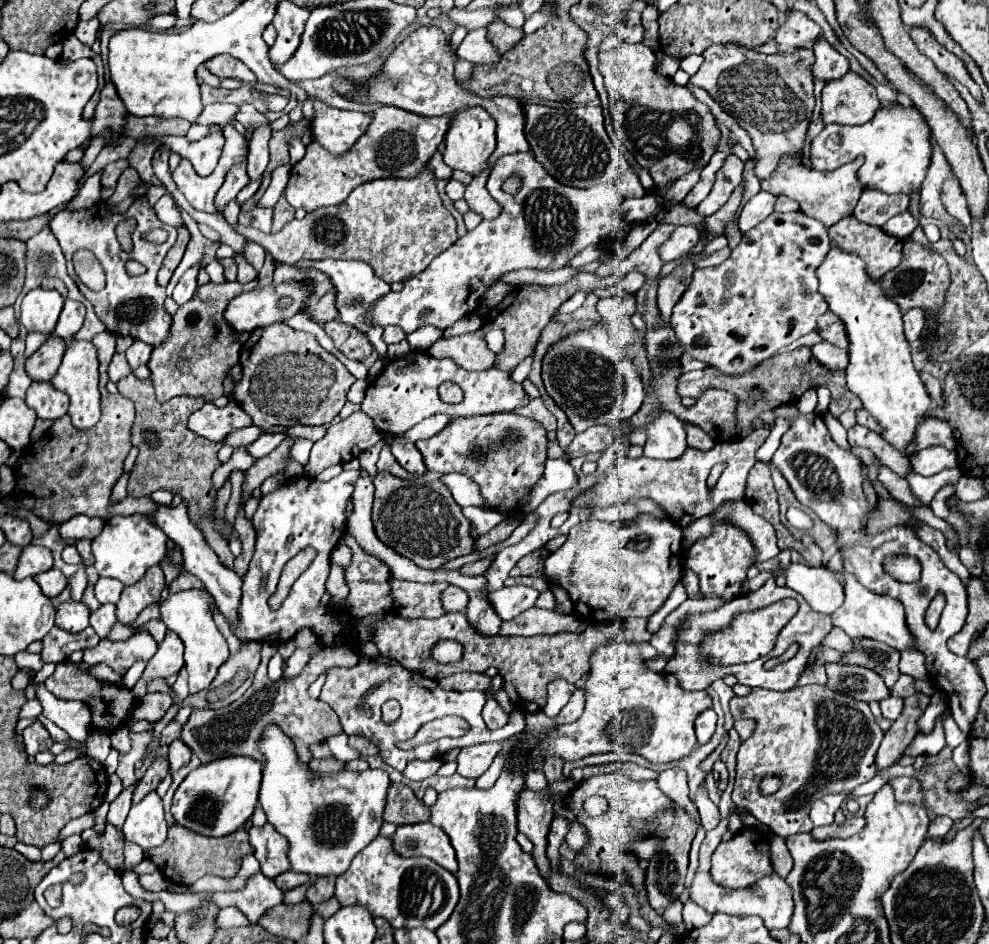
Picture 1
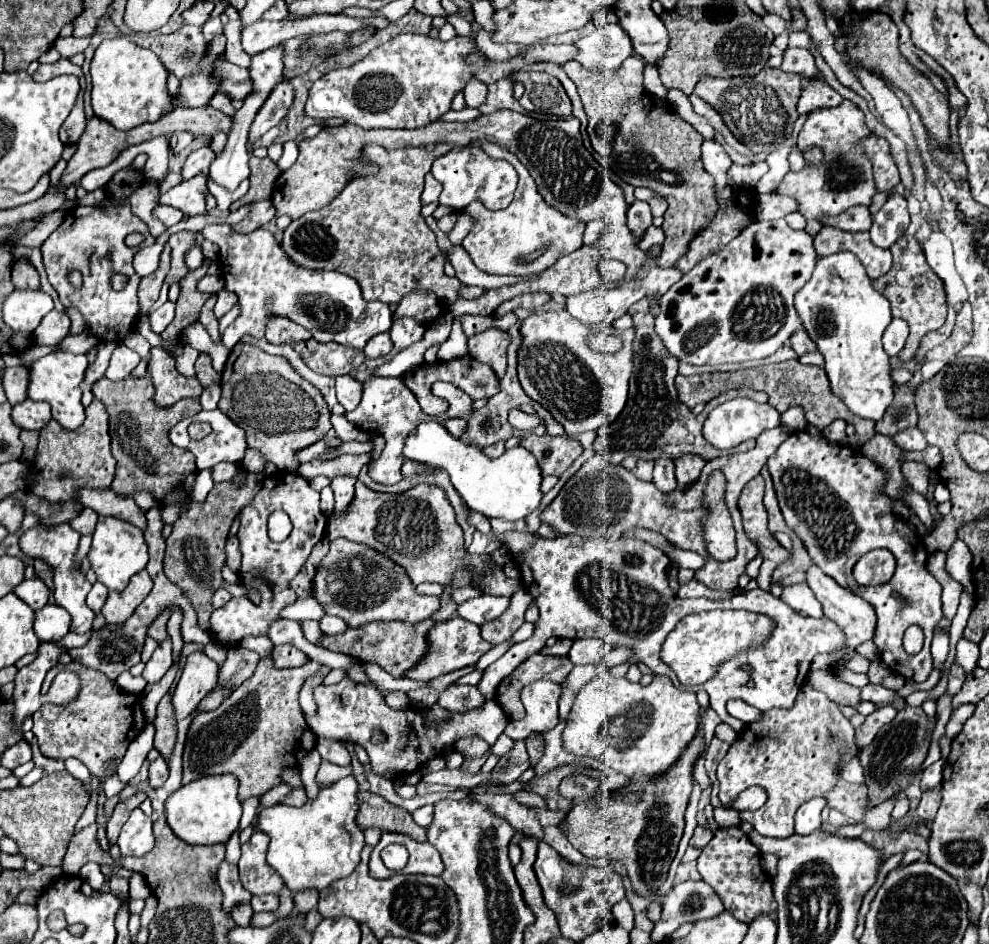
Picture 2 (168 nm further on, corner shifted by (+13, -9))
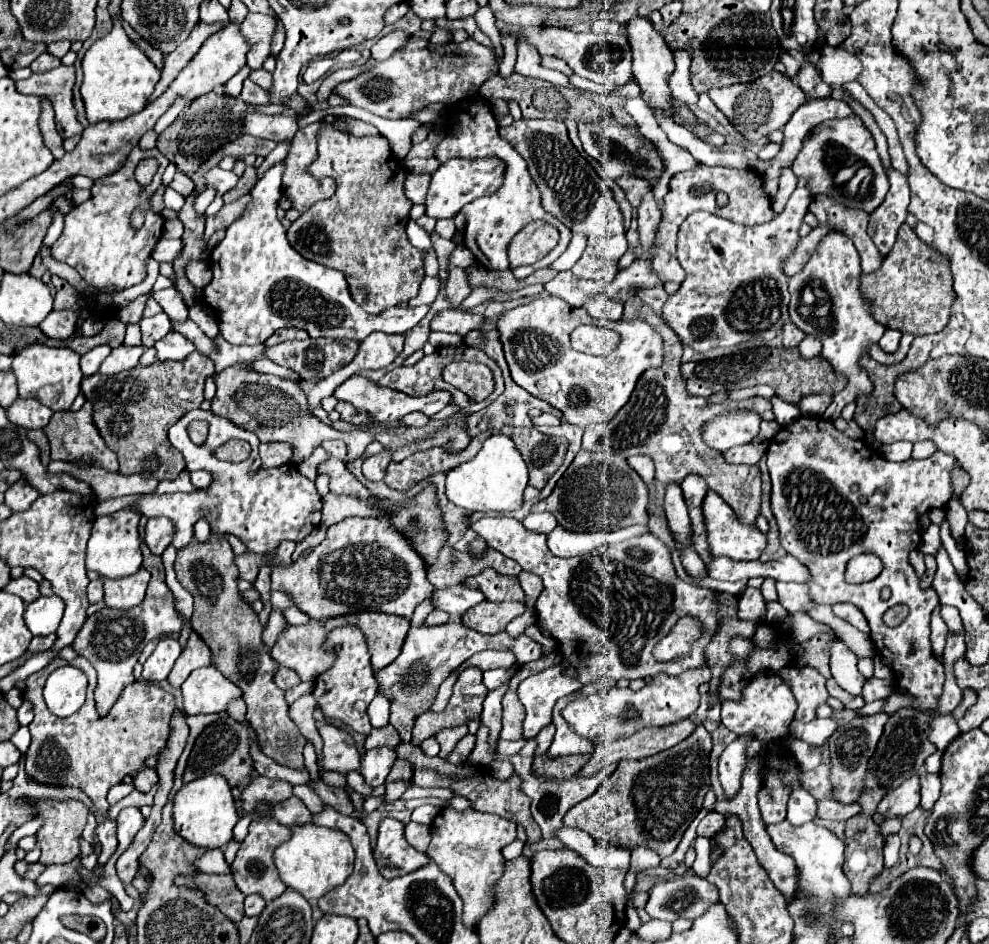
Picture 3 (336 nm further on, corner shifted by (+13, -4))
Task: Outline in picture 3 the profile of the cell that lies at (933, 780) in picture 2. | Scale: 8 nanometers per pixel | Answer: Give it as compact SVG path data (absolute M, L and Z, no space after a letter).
M921 774L921 810L933 810L933 804L939 798L941 782L937 774Z

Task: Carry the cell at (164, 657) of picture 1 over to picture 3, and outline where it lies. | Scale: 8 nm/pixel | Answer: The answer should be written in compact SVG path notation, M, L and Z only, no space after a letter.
M163 638L155 652L143 664L143 680L161 682L169 676L175 660L181 654L181 646L177 638Z

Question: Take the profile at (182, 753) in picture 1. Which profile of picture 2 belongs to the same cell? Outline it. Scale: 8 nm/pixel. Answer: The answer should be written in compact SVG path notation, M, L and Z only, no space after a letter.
M159 755L151 765L149 765L149 781L151 787L161 787L169 777L169 765L167 761Z

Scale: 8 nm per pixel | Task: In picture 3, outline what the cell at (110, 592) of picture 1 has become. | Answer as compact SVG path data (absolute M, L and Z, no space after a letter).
M91 580L87 586L87 598L89 602L99 602L103 598L103 582L101 580Z

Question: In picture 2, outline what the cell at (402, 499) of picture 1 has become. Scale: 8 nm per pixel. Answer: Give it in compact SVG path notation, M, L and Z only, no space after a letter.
M357 481L355 483L355 499L351 501L349 509L341 517L331 519L327 523L325 537L327 539L345 537L349 541L357 541L357 543L363 543L367 547L373 547L381 555L387 555L393 563L399 563L399 567L403 567L407 571L407 575L411 577L413 585L419 585L423 581L447 585L451 581L453 571L457 567L469 563L469 565L473 565L473 573L475 571L485 571L487 573L487 577L479 585L487 595L505 595L505 597L511 597L515 591L519 591L523 587L523 583L519 579L507 579L503 575L503 569L493 569L493 571L487 569L487 561L489 561L487 555L483 555L479 559L479 557L473 557L473 555L467 553L467 549L463 545L461 527L455 521L453 507L449 505L449 499L447 499L445 491L439 489L437 485L417 485L417 487L413 487L409 491L403 491L403 493L377 493L377 491L369 489L369 487L365 487L361 481Z

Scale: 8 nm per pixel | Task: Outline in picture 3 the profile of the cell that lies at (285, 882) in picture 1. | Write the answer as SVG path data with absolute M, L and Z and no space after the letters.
M251 894L245 898L245 916L259 916L265 908L265 900L259 894Z

